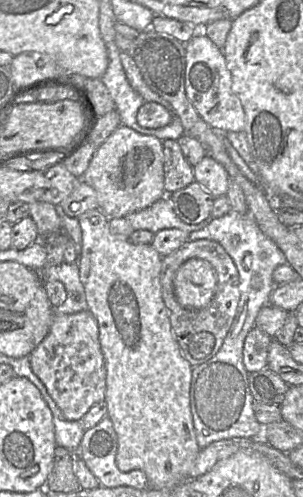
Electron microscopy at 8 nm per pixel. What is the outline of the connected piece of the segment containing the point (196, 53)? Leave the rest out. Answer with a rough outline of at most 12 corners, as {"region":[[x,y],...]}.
{"region":[[185,44],[185,93],[213,129],[243,132],[222,51]]}

